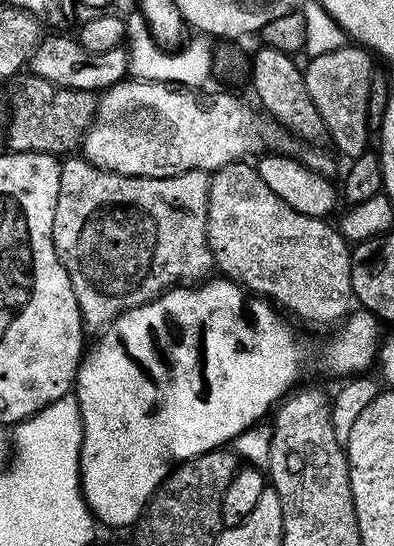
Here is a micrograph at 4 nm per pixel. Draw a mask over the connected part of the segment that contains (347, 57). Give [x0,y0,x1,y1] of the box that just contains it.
[303,44,373,160]

